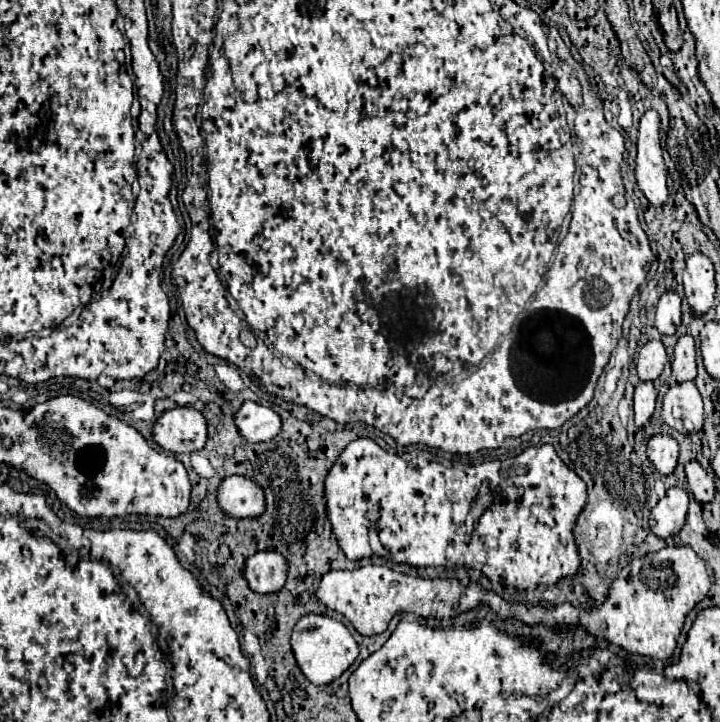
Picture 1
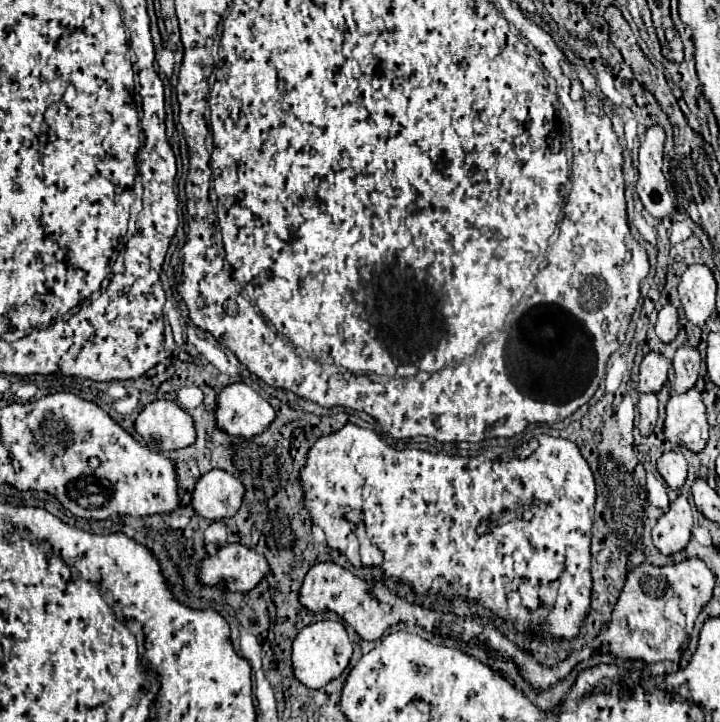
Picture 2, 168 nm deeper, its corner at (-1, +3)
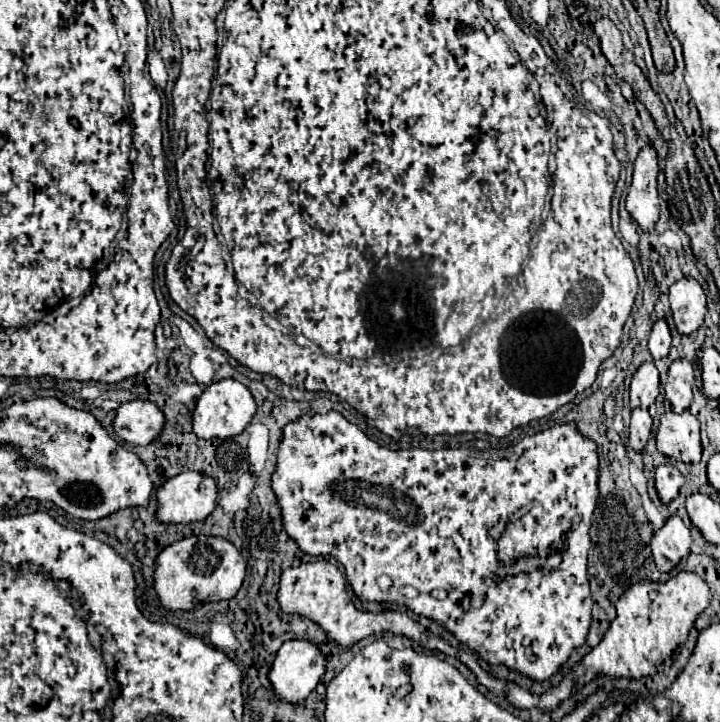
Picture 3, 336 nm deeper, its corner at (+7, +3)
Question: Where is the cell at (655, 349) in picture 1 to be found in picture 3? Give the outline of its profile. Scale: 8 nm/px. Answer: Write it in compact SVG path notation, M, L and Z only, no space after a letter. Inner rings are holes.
M642 364L632 376L630 408L650 408L660 392L660 378L654 364Z

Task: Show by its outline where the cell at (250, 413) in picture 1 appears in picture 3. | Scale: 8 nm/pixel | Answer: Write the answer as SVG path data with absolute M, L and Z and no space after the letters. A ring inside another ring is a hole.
M220 380L206 386L206 390L196 398L196 408L192 412L192 428L194 434L202 440L210 440L210 438L224 440L238 436L248 426L254 414L256 414L256 404L250 390L236 380Z

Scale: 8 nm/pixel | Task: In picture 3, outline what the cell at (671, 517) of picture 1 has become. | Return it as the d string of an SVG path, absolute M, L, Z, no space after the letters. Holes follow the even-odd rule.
M672 516L664 528L654 532L652 538L652 558L660 572L668 574L674 570L684 556L688 556L692 546L690 530L684 526L680 516Z

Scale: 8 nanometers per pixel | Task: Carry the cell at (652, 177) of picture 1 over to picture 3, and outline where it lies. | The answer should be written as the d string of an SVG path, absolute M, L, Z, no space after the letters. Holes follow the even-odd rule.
M644 146L634 162L634 178L626 196L626 210L632 220L646 232L650 232L660 214L660 198L656 190L658 160L654 146Z

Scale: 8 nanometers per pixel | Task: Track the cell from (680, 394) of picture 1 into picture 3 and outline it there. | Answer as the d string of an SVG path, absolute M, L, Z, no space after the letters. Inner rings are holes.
M672 410L664 412L656 436L656 446L658 452L664 456L694 464L700 462L700 422L696 416L692 416L688 410L682 414L676 414Z

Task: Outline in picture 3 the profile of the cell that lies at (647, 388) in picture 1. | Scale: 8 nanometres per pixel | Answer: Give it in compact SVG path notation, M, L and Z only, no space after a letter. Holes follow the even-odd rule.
M636 408L632 412L632 420L630 420L630 434L628 434L628 442L636 452L642 452L646 448L646 442L650 438L652 432L652 418L648 414L648 410Z

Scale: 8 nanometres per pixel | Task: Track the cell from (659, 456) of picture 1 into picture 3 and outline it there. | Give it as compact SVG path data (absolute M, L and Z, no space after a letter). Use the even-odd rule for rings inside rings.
M662 464L662 466L658 466L658 468L654 470L654 480L656 480L658 496L660 496L660 500L662 500L664 504L672 502L672 500L678 496L682 484L684 484L684 476L682 476L682 474L678 472L678 468L672 466L672 464Z

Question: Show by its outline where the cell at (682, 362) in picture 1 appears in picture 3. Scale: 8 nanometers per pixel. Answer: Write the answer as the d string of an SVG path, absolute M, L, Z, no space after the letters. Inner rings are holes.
M688 360L672 362L668 370L668 380L664 384L664 396L674 412L684 412L692 404L692 384L694 372Z

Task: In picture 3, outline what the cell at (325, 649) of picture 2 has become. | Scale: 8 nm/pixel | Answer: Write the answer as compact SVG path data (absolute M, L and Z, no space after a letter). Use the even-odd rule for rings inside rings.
M290 640L290 642L284 642L280 646L280 650L276 652L274 662L270 666L270 672L268 672L268 680L274 688L274 694L280 700L290 702L290 704L300 704L316 688L316 684L320 682L324 670L326 670L326 658L312 642L308 642L308 640Z

